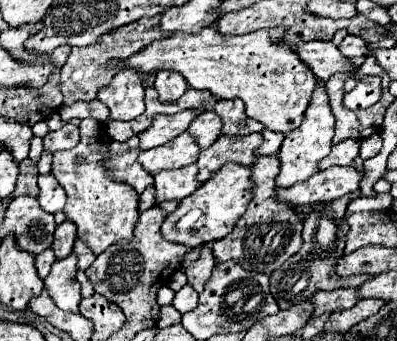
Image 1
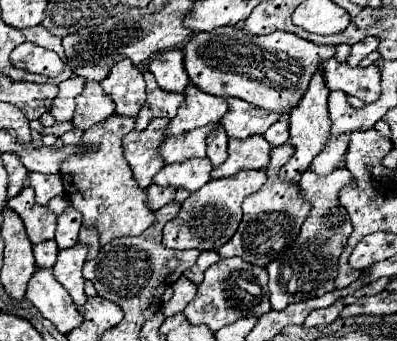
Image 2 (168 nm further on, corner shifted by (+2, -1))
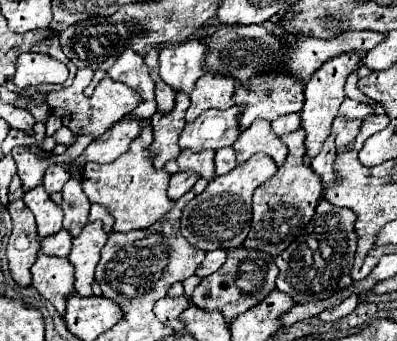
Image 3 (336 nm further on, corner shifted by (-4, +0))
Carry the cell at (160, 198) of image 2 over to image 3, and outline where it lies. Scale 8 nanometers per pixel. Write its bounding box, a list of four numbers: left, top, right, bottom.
[168,171,198,201]

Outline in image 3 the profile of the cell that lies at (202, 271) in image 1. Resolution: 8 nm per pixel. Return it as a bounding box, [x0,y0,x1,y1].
[196,249,226,277]

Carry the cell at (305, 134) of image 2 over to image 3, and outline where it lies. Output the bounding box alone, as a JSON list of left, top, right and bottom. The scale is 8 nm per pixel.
[300,53,364,161]

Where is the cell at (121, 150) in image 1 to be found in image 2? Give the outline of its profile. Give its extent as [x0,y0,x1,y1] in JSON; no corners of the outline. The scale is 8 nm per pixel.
[122,118,166,188]

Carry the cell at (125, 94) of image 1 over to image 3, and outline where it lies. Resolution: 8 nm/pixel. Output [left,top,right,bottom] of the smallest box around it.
[108,49,154,99]

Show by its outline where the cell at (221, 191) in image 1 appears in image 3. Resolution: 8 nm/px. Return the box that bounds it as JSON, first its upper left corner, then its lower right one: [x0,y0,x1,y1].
[180,155,276,251]

